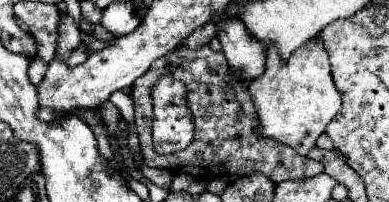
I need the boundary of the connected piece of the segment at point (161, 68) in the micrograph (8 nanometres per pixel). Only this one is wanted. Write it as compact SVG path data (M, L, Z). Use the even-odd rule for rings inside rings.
M186 45L174 49L170 55L164 55L156 61L146 75L134 81L132 85L132 99L136 107L136 133L140 137L144 163L148 167L162 167L170 173L188 173L200 179L218 177L222 173L230 175L250 175L252 171L262 171L272 181L302 181L306 177L322 173L322 163L298 155L292 147L282 143L274 143L274 139L266 139L262 127L258 123L256 107L250 99L248 87L242 85L238 79L232 79L230 67L222 51L214 51L208 45L200 49L190 49ZM162 75L170 75L182 81L188 87L186 99L194 119L194 143L190 147L176 151L174 155L158 155L152 145L152 99L150 99L150 81L160 79Z

